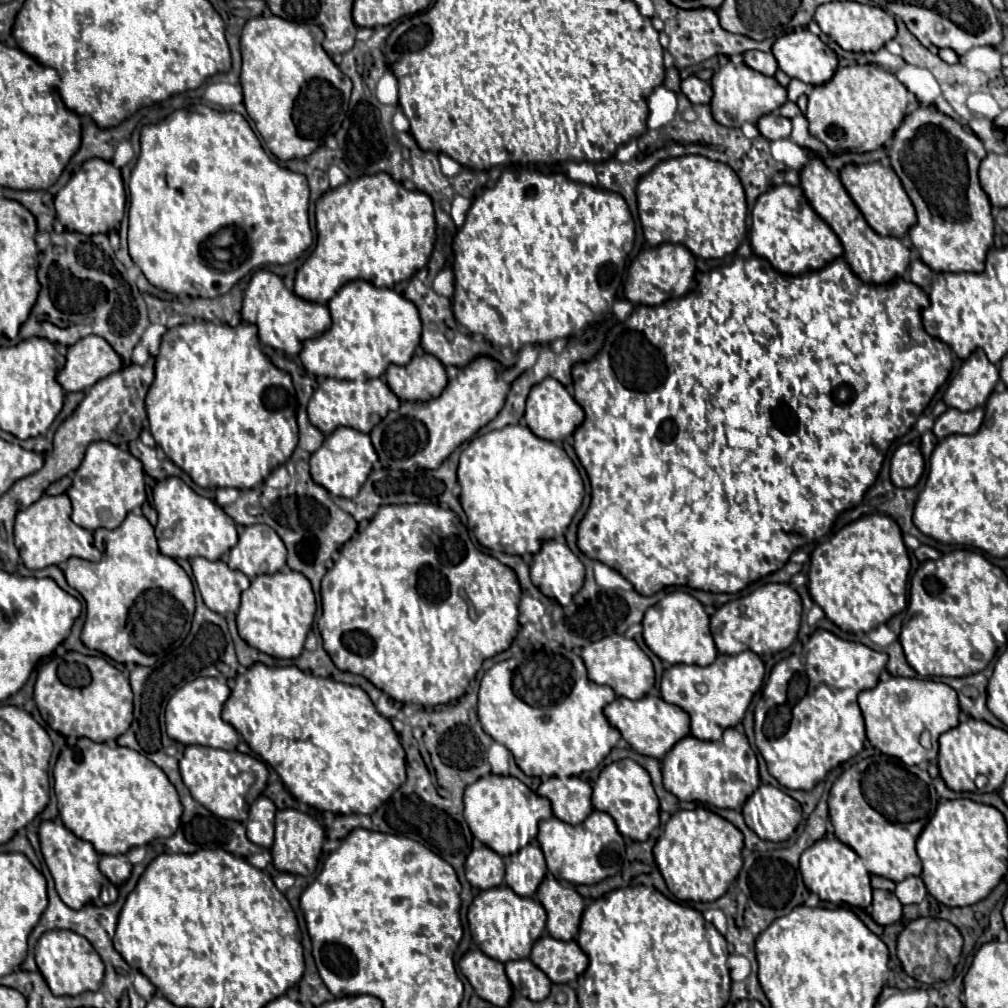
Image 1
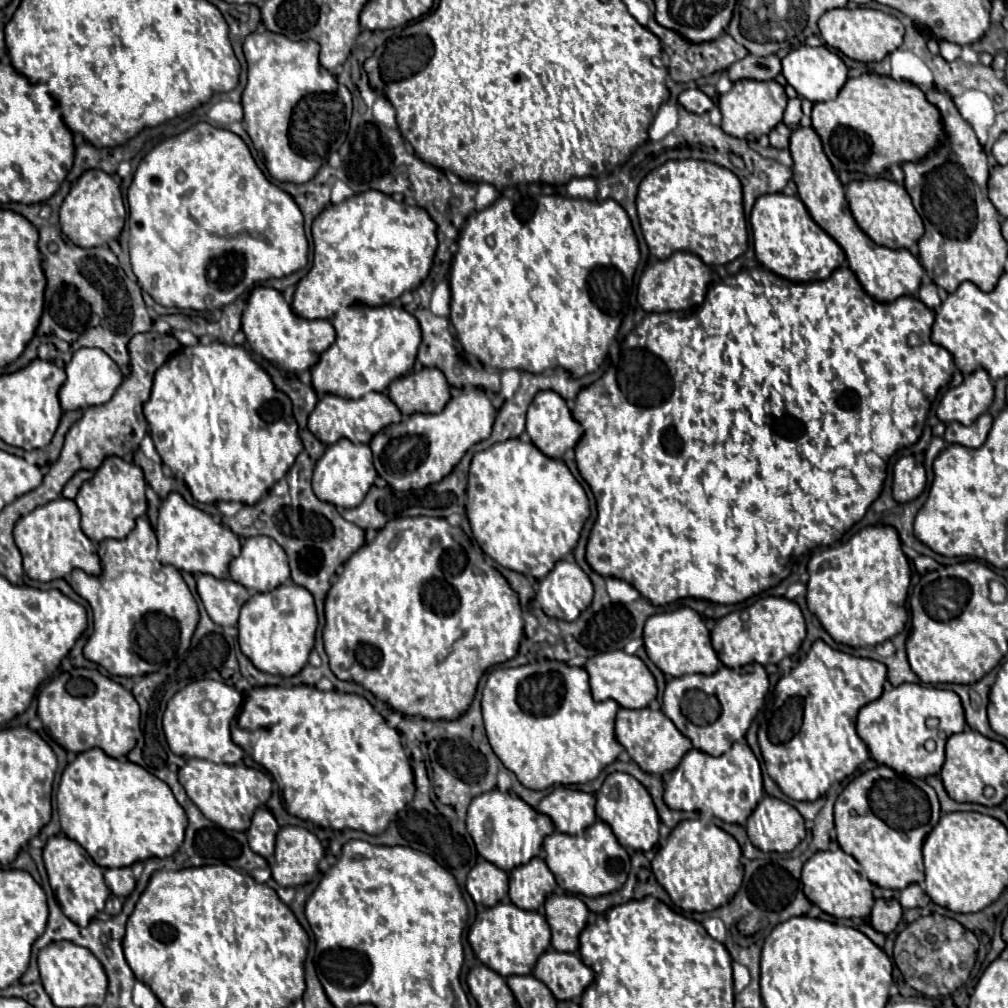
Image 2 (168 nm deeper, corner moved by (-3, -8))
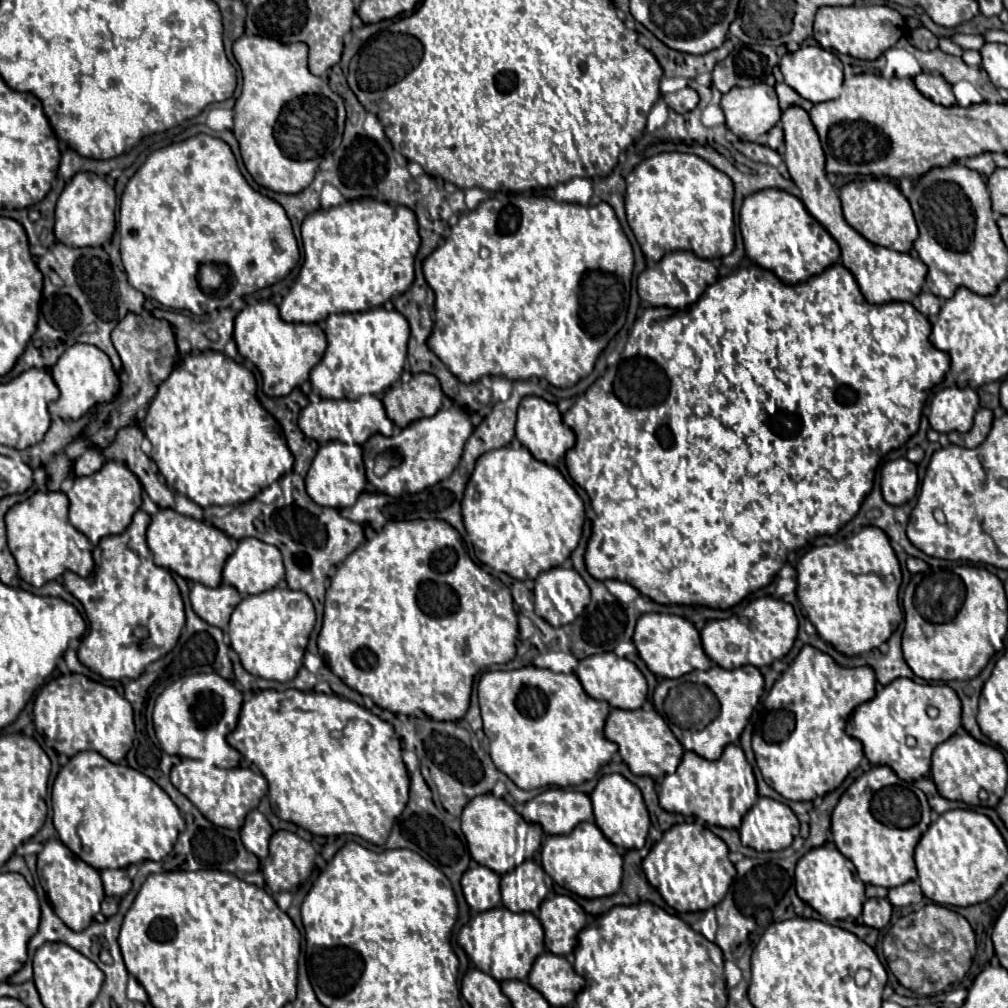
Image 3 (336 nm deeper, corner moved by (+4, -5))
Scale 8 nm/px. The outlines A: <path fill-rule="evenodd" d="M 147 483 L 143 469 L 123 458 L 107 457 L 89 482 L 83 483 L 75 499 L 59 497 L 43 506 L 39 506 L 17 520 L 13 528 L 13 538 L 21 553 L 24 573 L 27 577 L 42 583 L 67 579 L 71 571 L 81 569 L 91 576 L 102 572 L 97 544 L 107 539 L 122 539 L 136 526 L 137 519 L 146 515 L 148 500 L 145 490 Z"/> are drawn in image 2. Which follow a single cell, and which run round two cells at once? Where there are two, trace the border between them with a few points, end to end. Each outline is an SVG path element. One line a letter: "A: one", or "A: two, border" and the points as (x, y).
A: two, border (74, 499), (74, 503), (80, 513), (80, 529), (96, 544)

